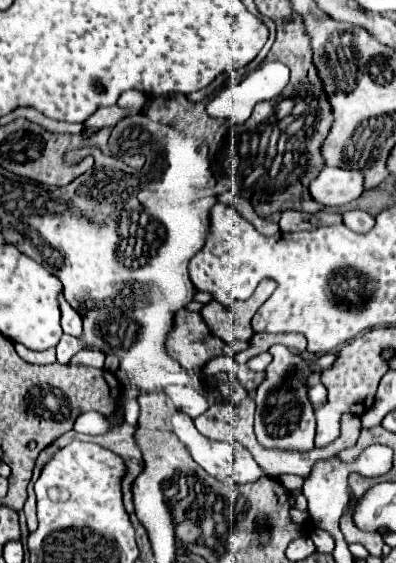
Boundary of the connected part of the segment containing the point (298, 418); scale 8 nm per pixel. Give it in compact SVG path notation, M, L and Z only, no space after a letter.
M272 346L272 364L266 368L266 378L256 390L256 438L266 448L282 450L312 450L316 434L314 406L308 398L306 376L312 374L312 358L304 354L294 354L286 346Z

